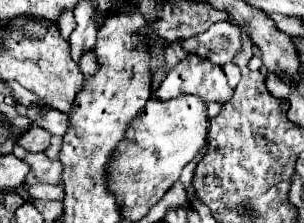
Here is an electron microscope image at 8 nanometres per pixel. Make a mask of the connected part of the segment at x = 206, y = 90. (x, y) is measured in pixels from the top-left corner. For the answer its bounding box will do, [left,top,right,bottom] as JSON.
[155,54,233,102]

